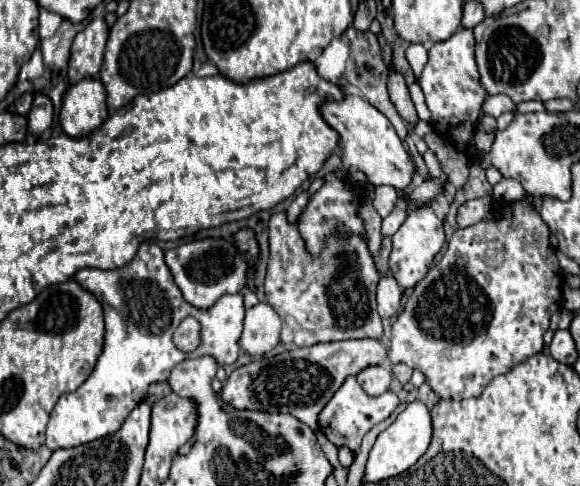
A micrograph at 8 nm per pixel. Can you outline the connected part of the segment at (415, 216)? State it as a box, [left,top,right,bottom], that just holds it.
[389,203,445,289]

